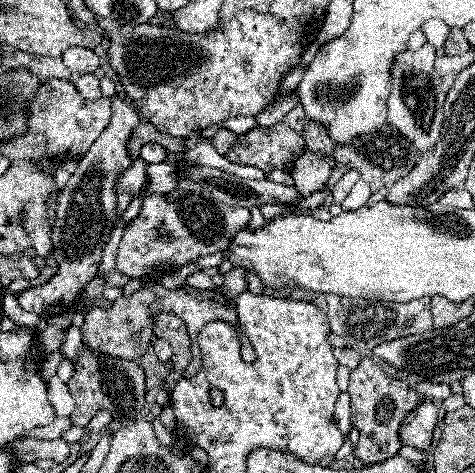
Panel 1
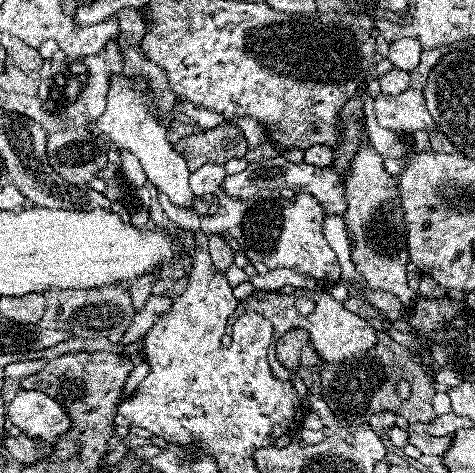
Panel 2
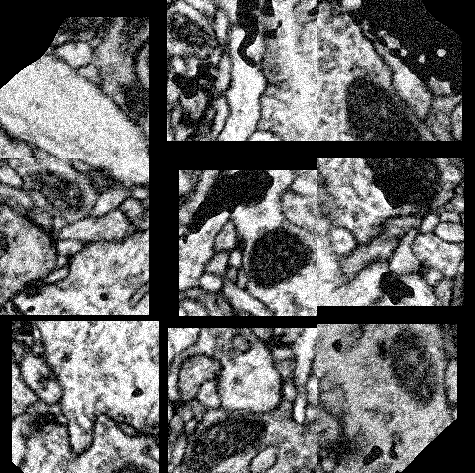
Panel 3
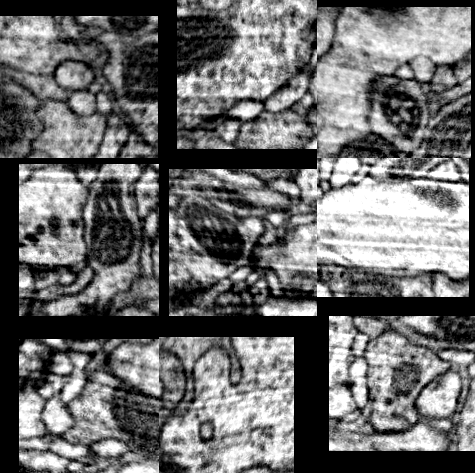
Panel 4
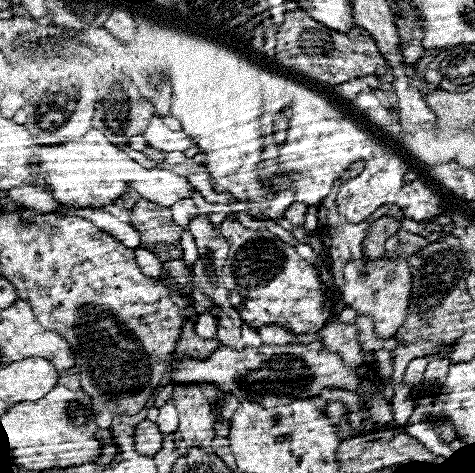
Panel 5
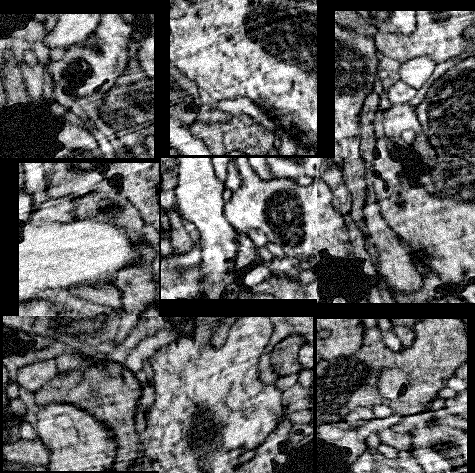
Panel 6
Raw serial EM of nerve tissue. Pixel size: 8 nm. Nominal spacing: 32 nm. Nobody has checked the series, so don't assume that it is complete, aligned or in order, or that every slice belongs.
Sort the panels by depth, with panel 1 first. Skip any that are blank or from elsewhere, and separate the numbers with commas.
1, 4, 5, 2, 3, 6

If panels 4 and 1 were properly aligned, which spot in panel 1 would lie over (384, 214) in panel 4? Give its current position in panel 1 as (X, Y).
(393, 240)

